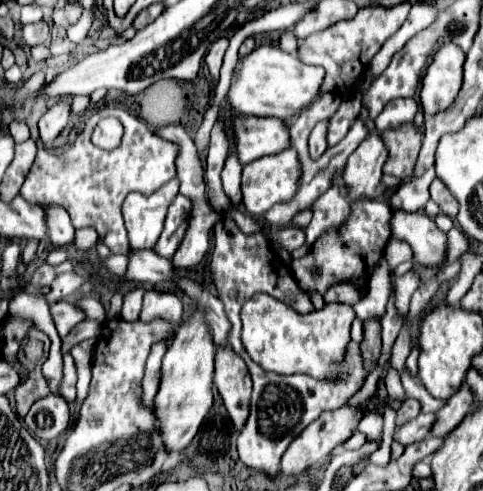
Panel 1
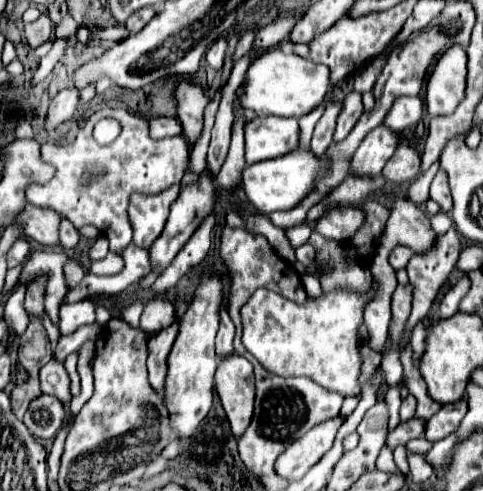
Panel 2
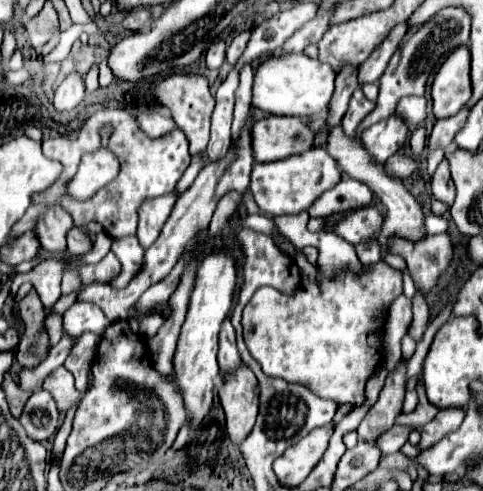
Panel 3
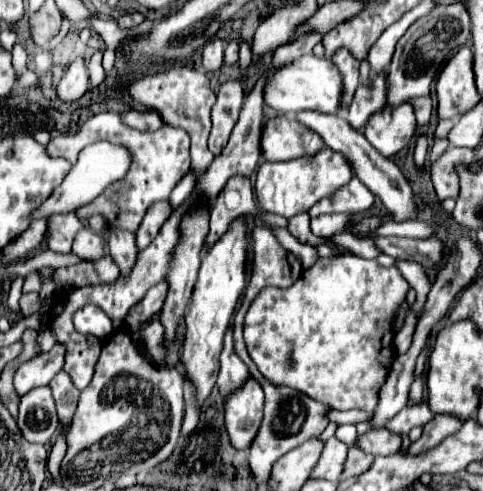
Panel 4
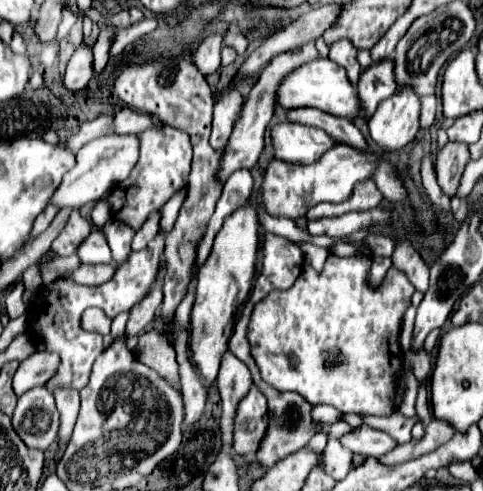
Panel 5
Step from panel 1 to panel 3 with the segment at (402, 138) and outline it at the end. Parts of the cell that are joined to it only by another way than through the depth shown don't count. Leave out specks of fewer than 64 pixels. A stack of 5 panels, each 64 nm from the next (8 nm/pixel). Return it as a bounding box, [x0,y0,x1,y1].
[386,154,416,178]

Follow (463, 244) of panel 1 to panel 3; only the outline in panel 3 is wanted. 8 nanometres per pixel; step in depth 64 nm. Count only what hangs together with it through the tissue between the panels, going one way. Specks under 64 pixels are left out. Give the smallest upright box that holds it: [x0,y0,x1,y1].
[388,234,452,294]

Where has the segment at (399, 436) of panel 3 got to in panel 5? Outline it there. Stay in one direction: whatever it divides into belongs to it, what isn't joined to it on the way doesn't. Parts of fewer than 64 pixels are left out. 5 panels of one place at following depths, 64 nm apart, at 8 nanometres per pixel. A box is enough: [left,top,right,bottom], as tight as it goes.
[338,424,396,456]

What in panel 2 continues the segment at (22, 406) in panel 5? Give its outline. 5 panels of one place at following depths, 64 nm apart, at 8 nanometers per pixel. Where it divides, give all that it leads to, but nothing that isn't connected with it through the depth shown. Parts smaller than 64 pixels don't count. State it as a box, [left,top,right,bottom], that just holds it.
[24,394,66,440]

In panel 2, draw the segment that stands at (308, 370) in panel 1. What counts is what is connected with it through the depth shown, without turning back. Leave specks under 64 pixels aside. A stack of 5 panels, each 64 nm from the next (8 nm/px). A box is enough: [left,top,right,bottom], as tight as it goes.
[242,280,378,398]

